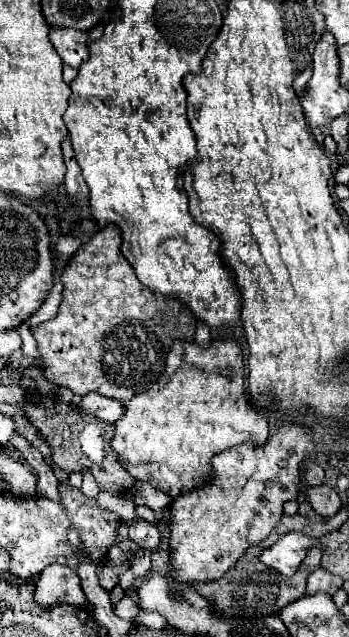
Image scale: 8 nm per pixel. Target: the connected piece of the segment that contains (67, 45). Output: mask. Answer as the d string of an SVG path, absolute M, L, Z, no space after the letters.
M51 28L49 38L65 64L79 68L89 58L89 50L87 50L89 34L87 32L73 30L73 28Z

